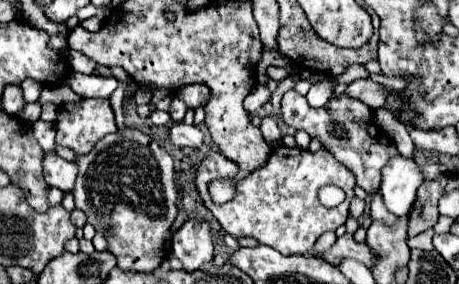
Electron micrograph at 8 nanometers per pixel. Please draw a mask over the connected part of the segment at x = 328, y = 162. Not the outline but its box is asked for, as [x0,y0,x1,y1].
[197,147,353,256]

